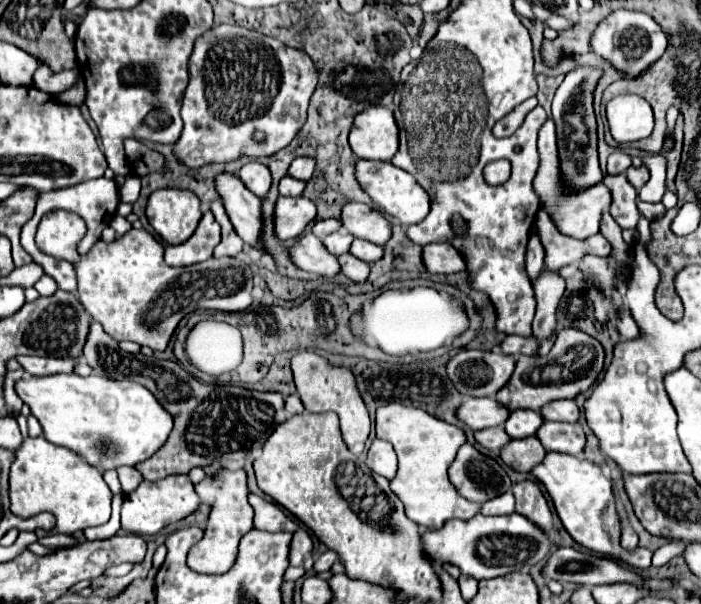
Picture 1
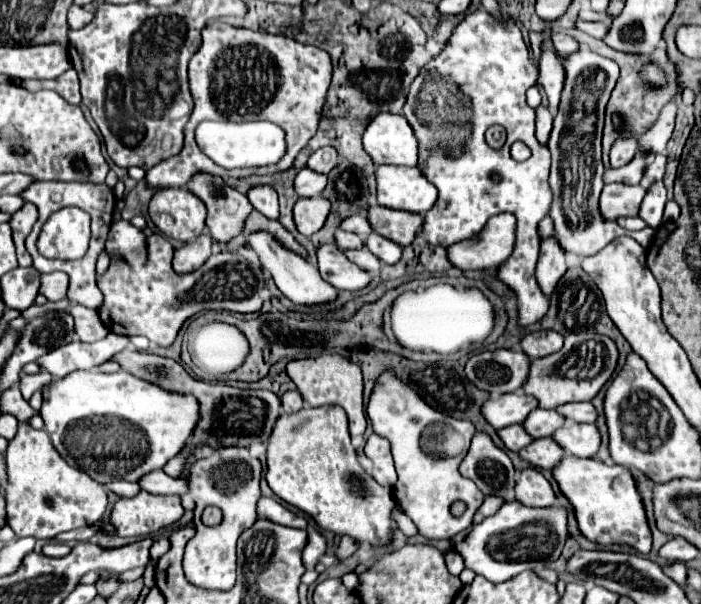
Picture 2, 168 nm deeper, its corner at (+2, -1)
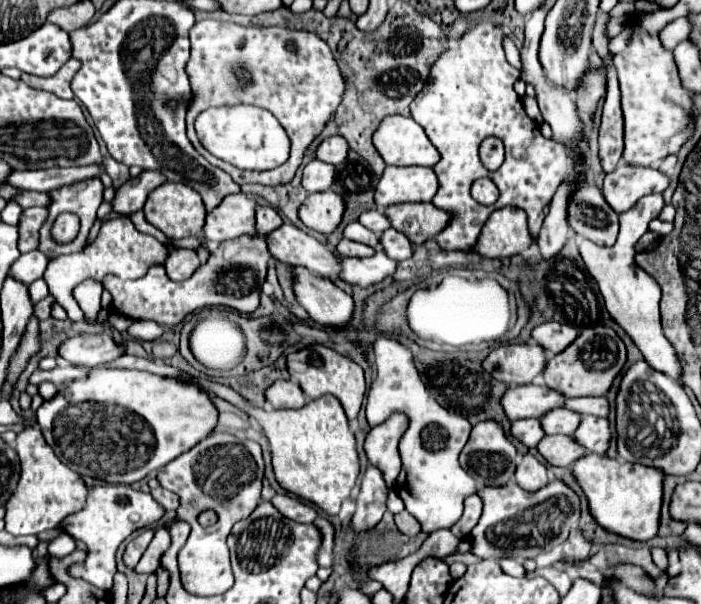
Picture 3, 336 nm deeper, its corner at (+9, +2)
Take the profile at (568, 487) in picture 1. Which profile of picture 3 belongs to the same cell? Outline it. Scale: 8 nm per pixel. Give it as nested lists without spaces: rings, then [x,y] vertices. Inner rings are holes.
[[[594,453],[580,457],[572,469],[588,497],[592,517],[606,531],[638,541],[656,537],[664,497],[664,471],[656,467],[644,467],[640,463],[624,463],[610,457],[598,457]]]

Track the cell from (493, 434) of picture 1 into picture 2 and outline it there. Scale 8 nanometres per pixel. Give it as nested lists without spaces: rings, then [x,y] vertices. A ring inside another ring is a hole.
[[[513,424],[513,426],[507,426],[507,428],[501,428],[497,430],[497,436],[501,438],[501,442],[505,444],[507,450],[513,450],[513,452],[519,452],[523,446],[527,446],[533,438],[521,428],[521,424]]]

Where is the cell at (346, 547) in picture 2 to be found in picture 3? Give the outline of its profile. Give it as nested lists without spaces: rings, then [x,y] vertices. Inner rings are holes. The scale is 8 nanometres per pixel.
[[[368,467],[368,471],[362,477],[360,491],[356,493],[356,513],[352,517],[354,529],[366,531],[374,527],[386,511],[386,499],[388,487],[382,479],[382,473],[378,471],[378,467]]]

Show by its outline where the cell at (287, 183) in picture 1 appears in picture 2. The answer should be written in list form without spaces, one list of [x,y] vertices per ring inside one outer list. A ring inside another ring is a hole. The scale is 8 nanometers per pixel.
[[[303,168],[297,172],[295,176],[295,182],[293,182],[293,188],[295,188],[295,194],[297,196],[319,196],[321,190],[325,188],[327,184],[327,176],[325,174],[317,174],[309,168]]]

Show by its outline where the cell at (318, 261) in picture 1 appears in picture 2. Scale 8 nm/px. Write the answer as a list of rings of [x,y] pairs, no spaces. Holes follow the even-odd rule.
[[[321,244],[317,248],[317,266],[321,278],[325,278],[337,290],[355,292],[365,288],[371,280],[371,276],[349,262],[335,244]]]

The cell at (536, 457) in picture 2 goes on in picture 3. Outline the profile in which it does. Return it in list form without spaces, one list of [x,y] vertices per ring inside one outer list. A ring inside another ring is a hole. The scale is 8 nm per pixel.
[[[572,435],[544,437],[538,443],[538,451],[544,455],[544,459],[550,465],[556,465],[556,467],[570,467],[578,457],[588,453],[580,443],[576,443]]]

